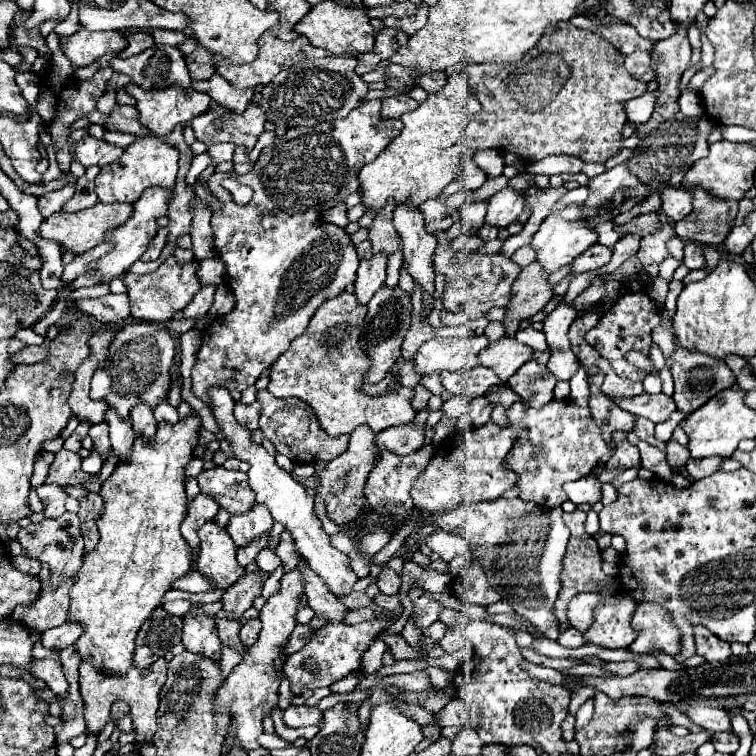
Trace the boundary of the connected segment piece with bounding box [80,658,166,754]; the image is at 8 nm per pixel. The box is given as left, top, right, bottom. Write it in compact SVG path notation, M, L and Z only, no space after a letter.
M164 658L156 660L154 666L146 670L130 668L124 676L108 676L104 672L98 672L92 668L90 660L80 664L80 696L84 700L84 720L86 720L86 736L100 736L102 728L110 720L110 708L114 702L126 702L130 706L128 714L132 718L132 726L136 732L134 750L132 754L140 754L140 746L146 742L152 742L152 736L156 732L156 708L158 708L158 696L160 688L166 682L166 662Z

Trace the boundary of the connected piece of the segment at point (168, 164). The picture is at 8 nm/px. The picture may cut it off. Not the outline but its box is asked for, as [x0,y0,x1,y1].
[96,136,178,204]

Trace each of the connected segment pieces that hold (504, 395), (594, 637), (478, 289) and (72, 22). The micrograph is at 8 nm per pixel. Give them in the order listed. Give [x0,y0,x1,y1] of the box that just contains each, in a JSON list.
[[484,386,520,410],[584,597,636,648],[434,232,520,316],[53,1,80,38]]

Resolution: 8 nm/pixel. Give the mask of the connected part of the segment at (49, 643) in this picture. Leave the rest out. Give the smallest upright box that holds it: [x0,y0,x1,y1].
[42,624,80,650]

